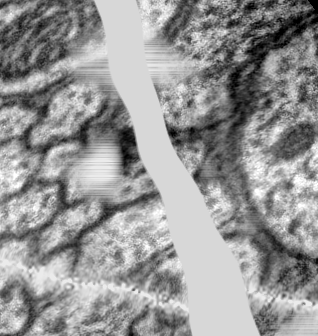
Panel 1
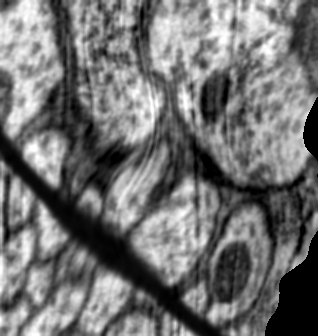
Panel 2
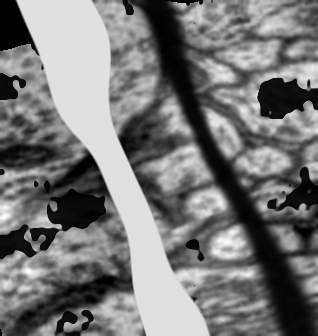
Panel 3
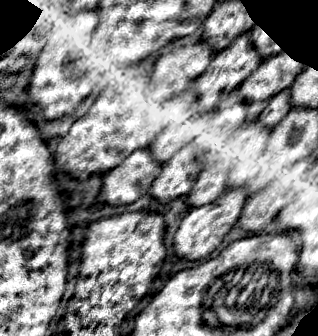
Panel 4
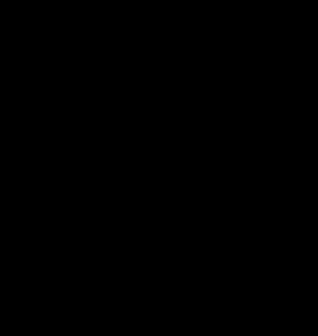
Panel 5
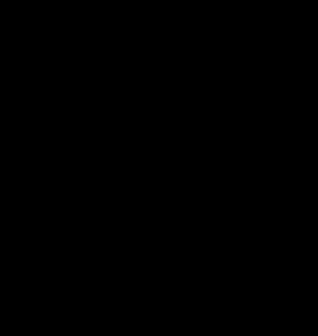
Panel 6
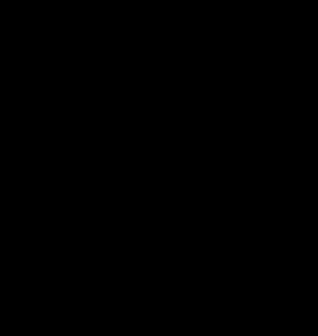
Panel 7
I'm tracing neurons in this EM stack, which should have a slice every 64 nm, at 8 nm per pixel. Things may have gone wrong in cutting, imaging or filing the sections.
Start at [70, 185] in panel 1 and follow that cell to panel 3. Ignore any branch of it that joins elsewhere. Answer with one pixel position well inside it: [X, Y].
[217, 204]

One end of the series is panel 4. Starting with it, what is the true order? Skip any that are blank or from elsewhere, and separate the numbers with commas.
4, 3, 2, 1

